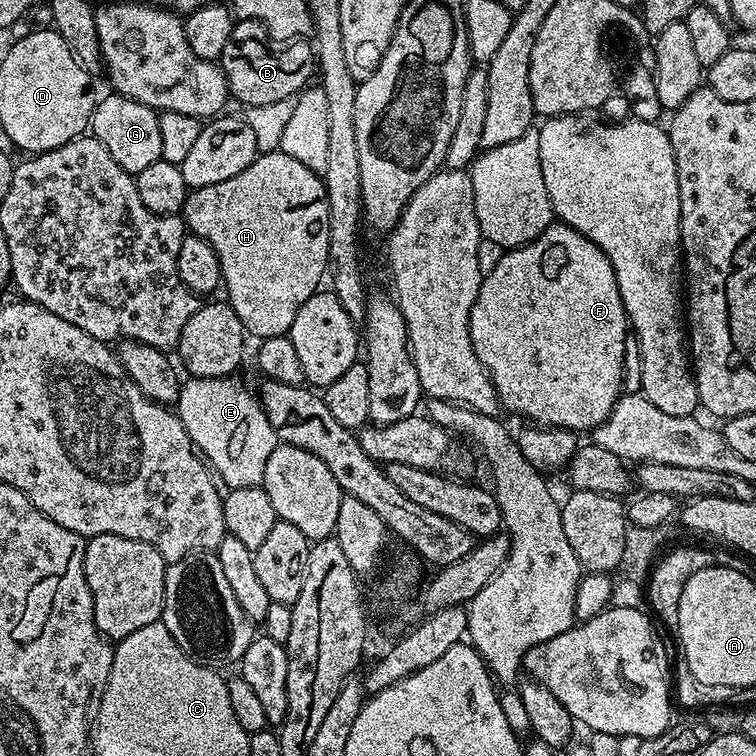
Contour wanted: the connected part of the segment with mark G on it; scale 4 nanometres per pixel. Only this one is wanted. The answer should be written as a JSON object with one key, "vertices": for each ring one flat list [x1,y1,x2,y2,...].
{"vertices":[[101,95,92,110,91,135,96,136,106,150,110,150,110,158,114,158,122,170,133,174,146,170,146,166,158,162,162,154,162,133,158,130,160,117,156,109,134,102,134,98,107,95]]}

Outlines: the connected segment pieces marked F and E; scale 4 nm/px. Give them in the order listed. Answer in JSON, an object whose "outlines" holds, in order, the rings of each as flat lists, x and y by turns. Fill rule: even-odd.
{"outlines":[[[553,222,538,238,534,238,528,244,520,248,510,248,503,253,504,257,483,273,478,298,470,310,470,342,474,346,474,354,484,364,485,370,492,375,492,381,496,387,496,393,501,405,512,412,521,412,529,416,529,421,549,428,568,428,570,431,583,434,593,428,597,428,603,420,612,412,612,407,622,395,624,383,624,351,626,342,630,338,630,325,628,315,622,306,622,294,618,292,618,282,614,278,614,266,606,254,590,238,586,238,578,230,574,230,568,224]],[[232,376,185,379,174,411,192,439,195,451,226,478,228,485,232,488,260,486,270,452,278,443,276,431,270,426,270,418,264,413,259,395,236,379]]]}

